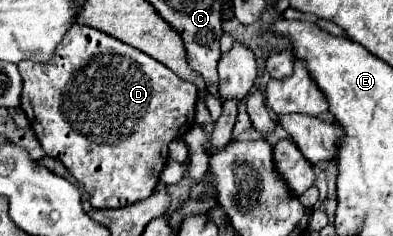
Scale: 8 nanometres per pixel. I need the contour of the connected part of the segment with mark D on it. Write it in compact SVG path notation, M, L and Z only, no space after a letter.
M71 26L51 62L19 62L19 74L23 78L21 108L31 122L31 130L39 138L45 154L61 160L85 186L89 202L95 208L121 208L149 198L167 164L167 144L183 138L195 122L195 84L181 80L145 52L95 28Z

